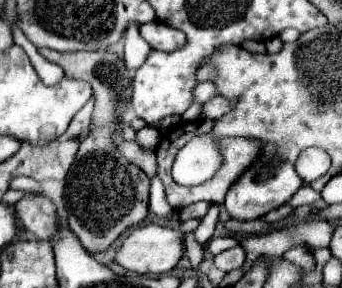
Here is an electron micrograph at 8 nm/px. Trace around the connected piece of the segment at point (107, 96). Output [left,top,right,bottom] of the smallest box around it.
[39,49,149,253]

